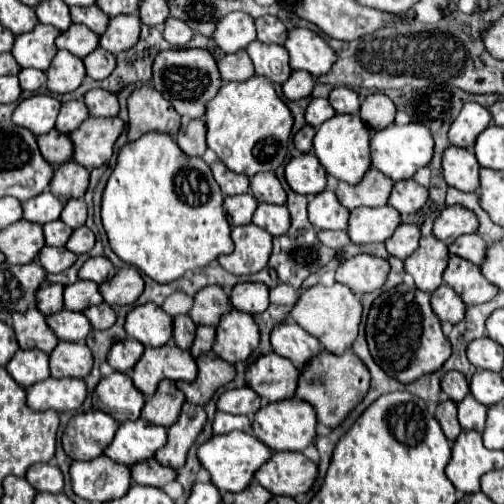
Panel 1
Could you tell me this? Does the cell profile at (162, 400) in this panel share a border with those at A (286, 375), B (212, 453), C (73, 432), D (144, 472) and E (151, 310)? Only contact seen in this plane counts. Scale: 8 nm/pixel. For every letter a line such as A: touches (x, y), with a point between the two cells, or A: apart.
A: apart
B: apart
C: apart
D: apart
E: apart

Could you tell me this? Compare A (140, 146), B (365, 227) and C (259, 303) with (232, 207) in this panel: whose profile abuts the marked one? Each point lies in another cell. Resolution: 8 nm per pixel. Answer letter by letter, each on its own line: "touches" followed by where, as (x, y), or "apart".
A: touches (226, 212)
B: apart
C: apart

